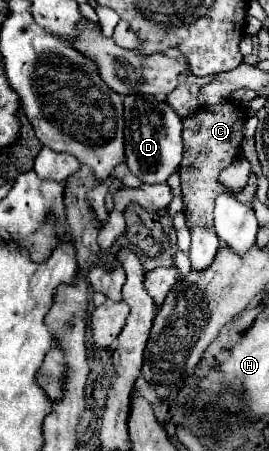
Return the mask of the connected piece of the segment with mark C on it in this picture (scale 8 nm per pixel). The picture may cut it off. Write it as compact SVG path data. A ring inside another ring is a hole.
M218 103L210 107L202 107L196 115L184 119L184 159L180 165L180 181L182 181L182 195L184 203L188 207L188 227L192 225L204 225L212 227L212 211L214 201L220 193L226 191L218 183L218 173L232 165L232 159L240 153L242 145L242 125L244 125L244 113L234 103ZM194 127L198 127L198 133L194 133Z

